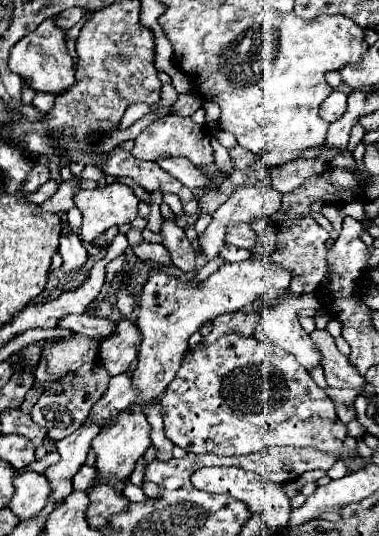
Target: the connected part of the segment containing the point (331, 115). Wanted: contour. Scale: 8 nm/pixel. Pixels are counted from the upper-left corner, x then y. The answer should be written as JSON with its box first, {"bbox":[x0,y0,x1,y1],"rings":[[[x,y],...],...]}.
{"bbox":[318,90,348,122],"rings":[[[332,90],[330,96],[322,102],[322,108],[318,110],[318,114],[322,116],[322,120],[326,122],[334,122],[342,116],[342,112],[346,112],[346,98],[348,94],[342,90]]]}

